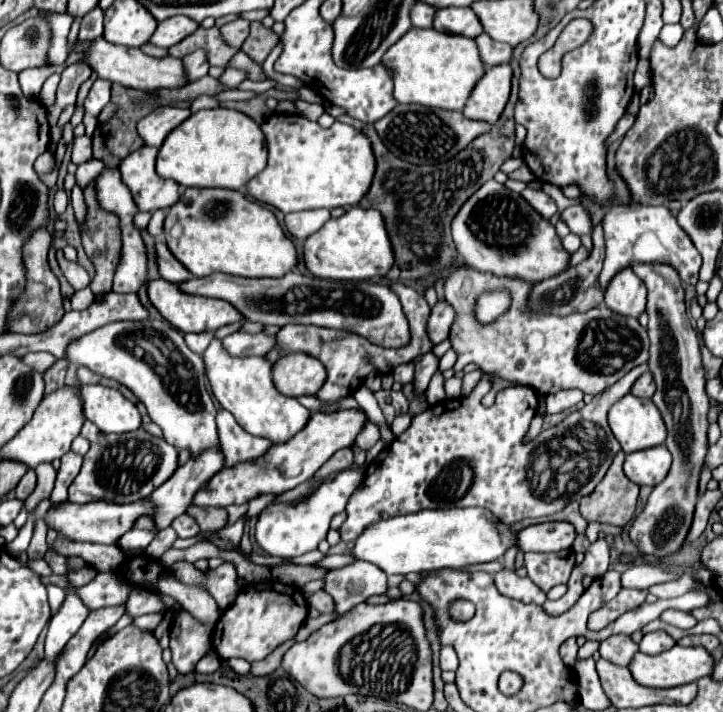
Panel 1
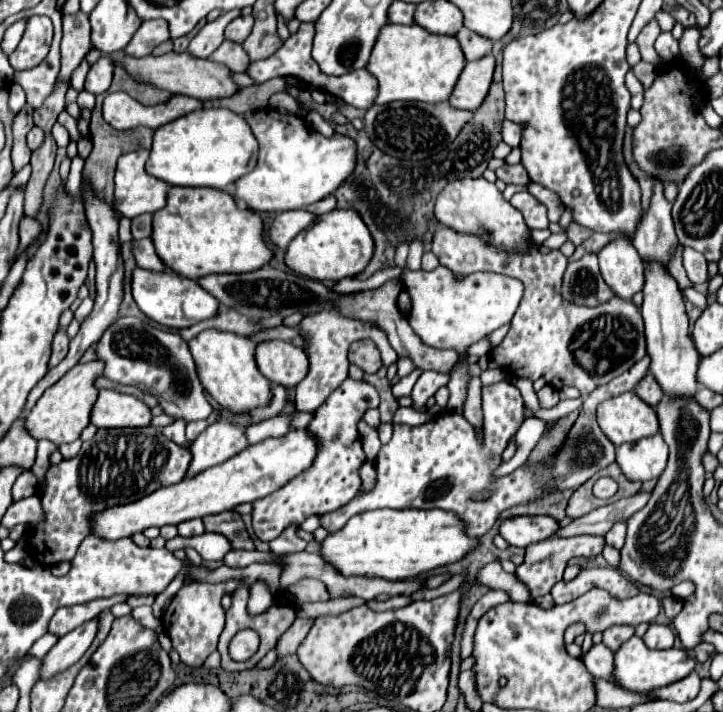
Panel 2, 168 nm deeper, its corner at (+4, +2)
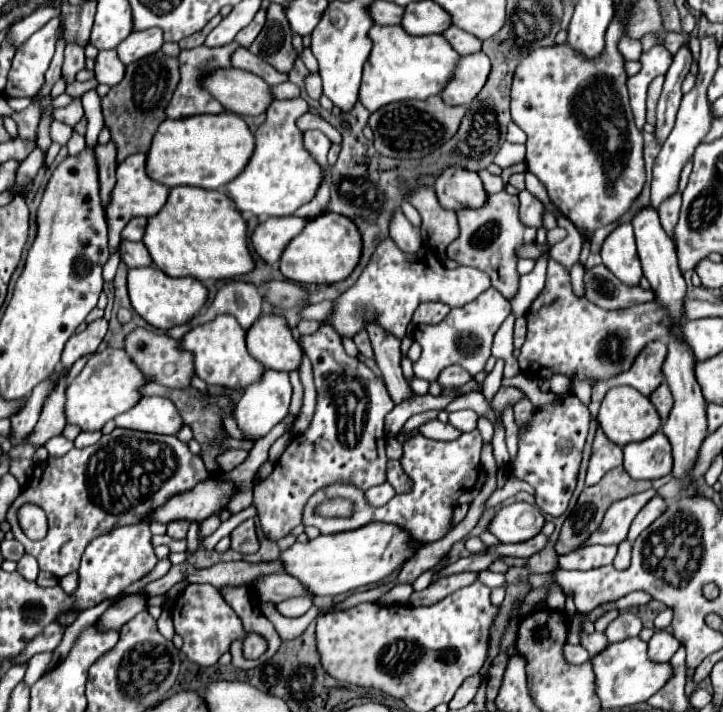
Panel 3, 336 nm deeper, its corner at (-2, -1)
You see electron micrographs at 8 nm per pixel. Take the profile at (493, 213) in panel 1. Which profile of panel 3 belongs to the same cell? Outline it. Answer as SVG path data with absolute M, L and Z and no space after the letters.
M444 169L436 179L434 189L440 205L452 211L460 211L464 207L482 207L486 201L486 191L480 177L468 169Z

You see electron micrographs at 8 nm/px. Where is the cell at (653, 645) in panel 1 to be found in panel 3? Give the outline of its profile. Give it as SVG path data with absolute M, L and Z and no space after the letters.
M654 631L652 639L648 641L648 657L654 663L668 663L672 655L678 651L680 643L668 631Z

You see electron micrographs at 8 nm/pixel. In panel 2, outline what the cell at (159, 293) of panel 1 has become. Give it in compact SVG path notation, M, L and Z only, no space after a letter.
M136 268L132 274L132 296L138 304L138 308L152 318L154 322L168 326L168 328L188 328L196 322L202 322L204 318L212 318L216 316L216 298L212 298L212 294L204 292L194 280L190 278L182 278L170 270L164 272L152 272L152 270L144 270L144 268Z

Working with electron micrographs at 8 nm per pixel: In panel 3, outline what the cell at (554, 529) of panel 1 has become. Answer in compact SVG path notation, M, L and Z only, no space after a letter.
M512 503L502 507L490 521L488 531L498 537L500 543L522 543L540 533L544 515L536 505Z

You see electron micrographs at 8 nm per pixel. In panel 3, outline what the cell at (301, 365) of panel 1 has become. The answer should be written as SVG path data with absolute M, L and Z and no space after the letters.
M264 315L246 331L250 355L264 367L276 371L294 371L300 367L302 349L290 333L290 327L280 315Z

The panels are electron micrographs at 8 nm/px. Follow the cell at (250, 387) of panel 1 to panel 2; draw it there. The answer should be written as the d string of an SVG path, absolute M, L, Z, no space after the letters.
M204 330L188 344L204 390L208 390L208 394L220 404L222 410L228 410L236 416L244 416L246 412L252 412L260 406L268 406L268 402L272 400L272 388L270 382L256 368L256 344L252 340L232 332Z

